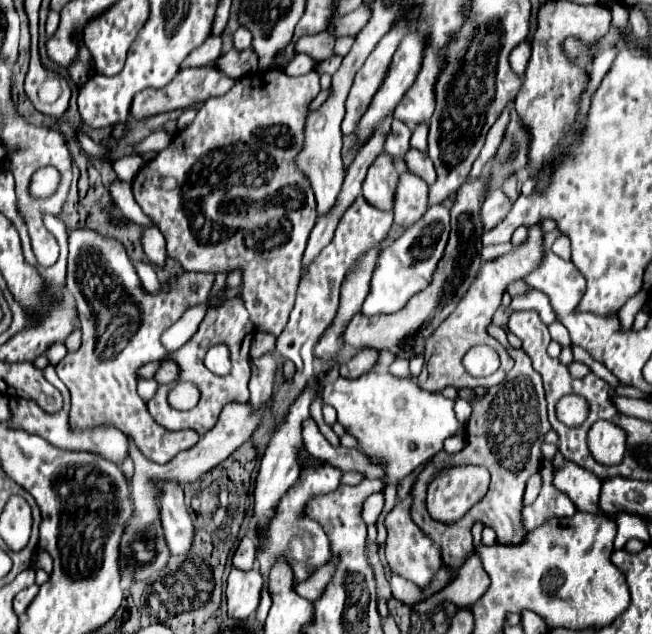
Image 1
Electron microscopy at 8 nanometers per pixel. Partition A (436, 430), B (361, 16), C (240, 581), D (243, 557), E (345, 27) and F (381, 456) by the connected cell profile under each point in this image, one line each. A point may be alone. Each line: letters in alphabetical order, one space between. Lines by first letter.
A F
B E
C
D

